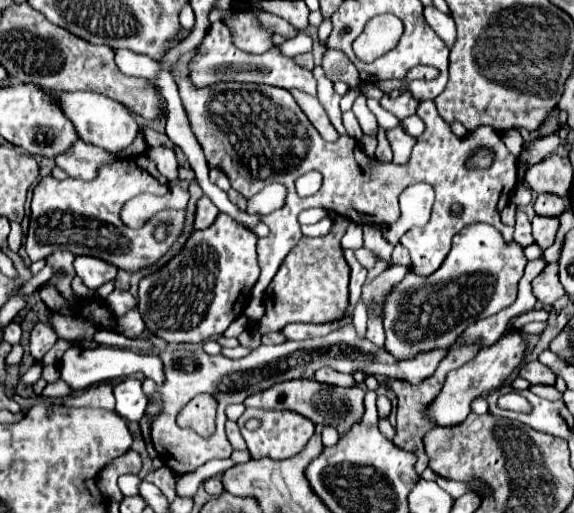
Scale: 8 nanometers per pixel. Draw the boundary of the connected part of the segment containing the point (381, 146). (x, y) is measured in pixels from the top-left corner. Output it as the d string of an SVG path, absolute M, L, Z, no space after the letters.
M378 129L378 149L376 149L376 157L382 161L390 161L392 159L392 151L390 151L390 143L386 139L386 131Z

